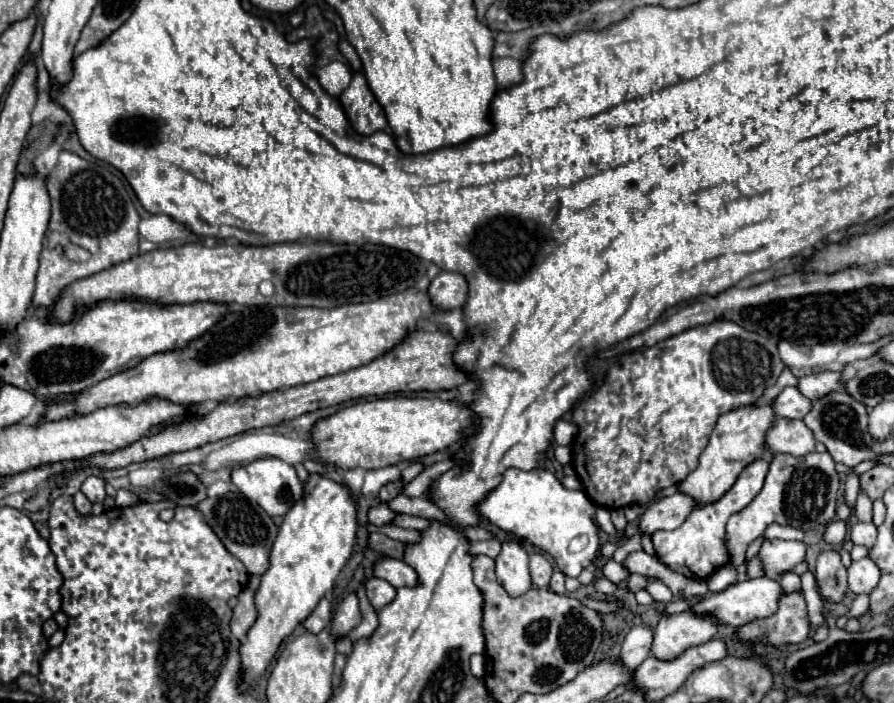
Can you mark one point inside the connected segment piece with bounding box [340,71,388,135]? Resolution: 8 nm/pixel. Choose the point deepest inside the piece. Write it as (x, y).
(365, 114)

